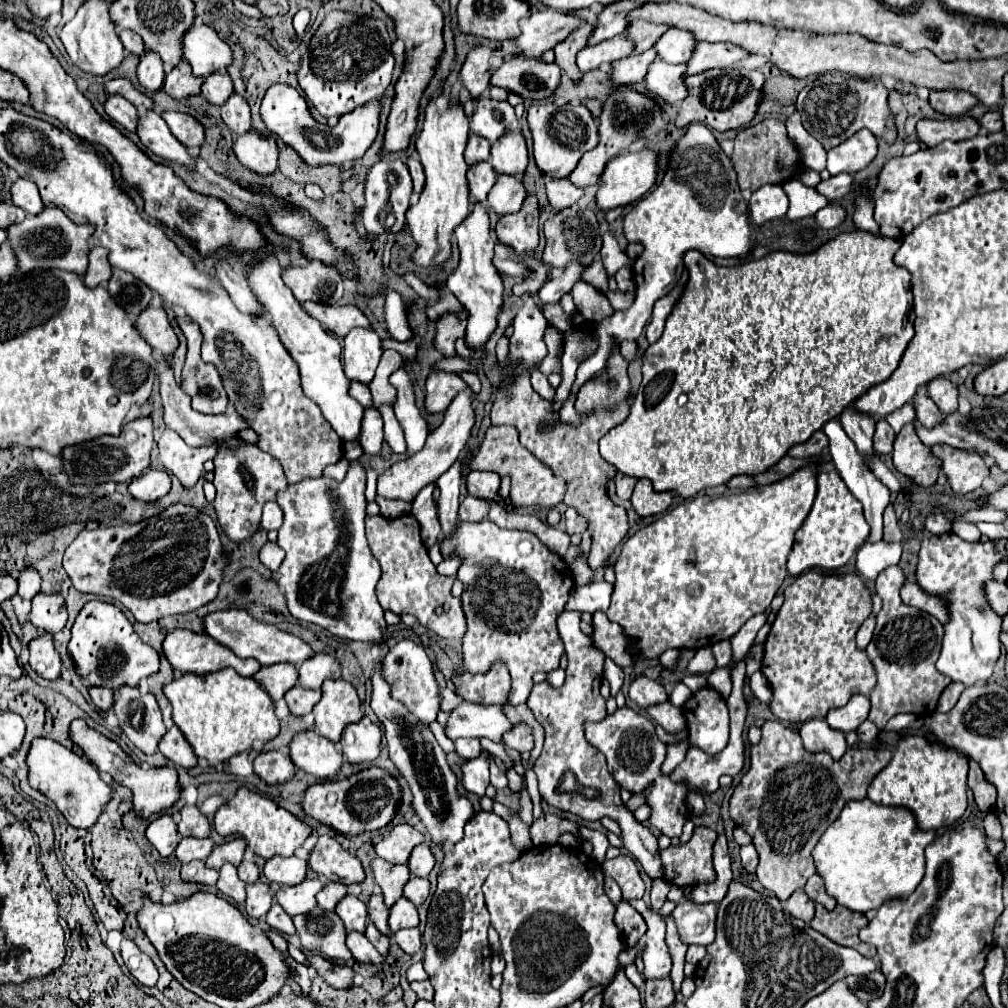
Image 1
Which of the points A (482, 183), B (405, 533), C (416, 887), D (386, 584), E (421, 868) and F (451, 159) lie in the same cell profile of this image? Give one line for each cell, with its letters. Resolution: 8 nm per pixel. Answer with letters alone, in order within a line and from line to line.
A
B D
C
E
F

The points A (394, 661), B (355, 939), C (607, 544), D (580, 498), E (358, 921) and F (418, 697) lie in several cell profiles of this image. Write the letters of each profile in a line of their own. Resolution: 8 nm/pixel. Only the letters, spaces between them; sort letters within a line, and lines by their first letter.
A F
B
C D
E

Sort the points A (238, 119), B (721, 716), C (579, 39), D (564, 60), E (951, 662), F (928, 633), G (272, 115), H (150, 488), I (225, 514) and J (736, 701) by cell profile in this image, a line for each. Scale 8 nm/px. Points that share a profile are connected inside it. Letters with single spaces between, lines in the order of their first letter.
A
B
C D
E
F
G
H
I
J

